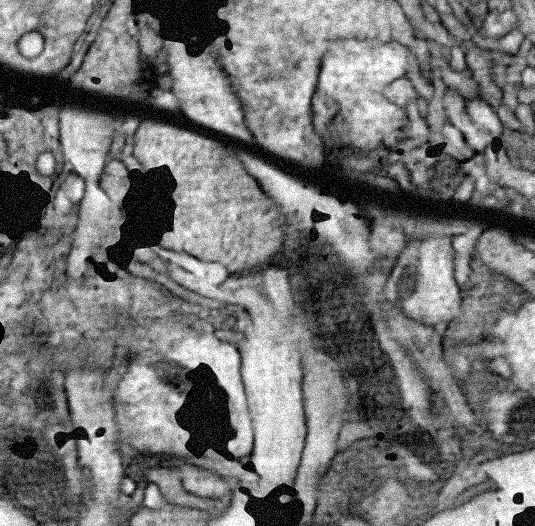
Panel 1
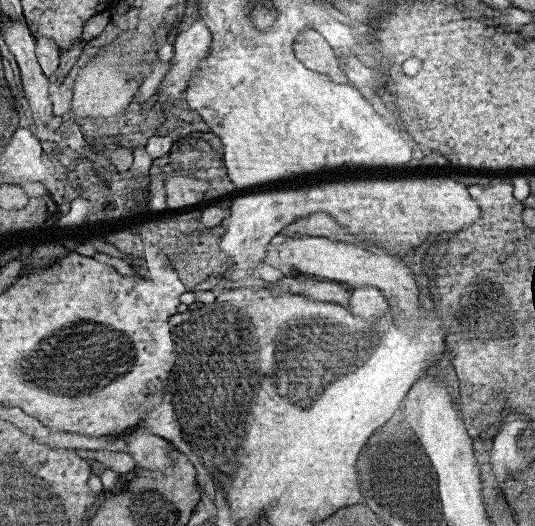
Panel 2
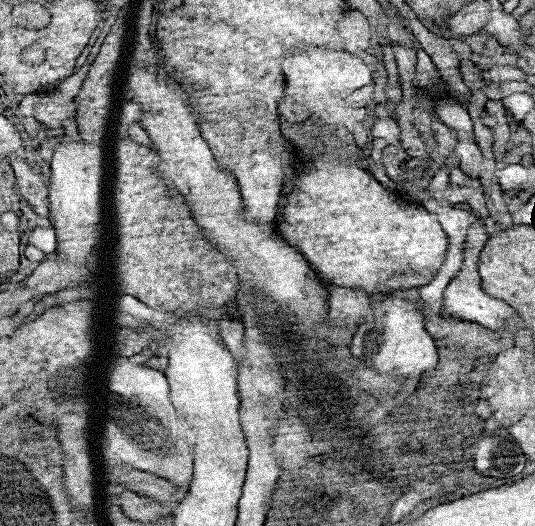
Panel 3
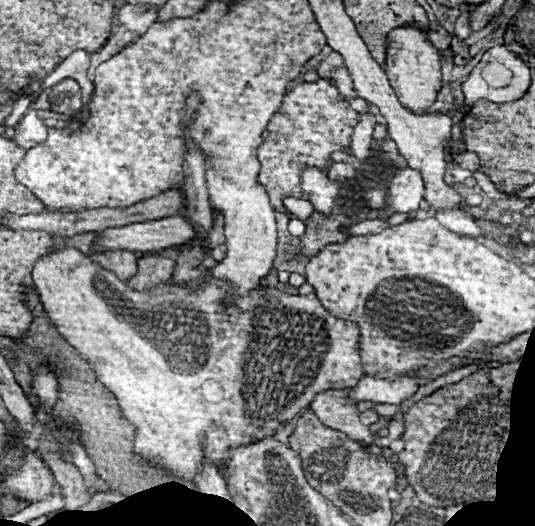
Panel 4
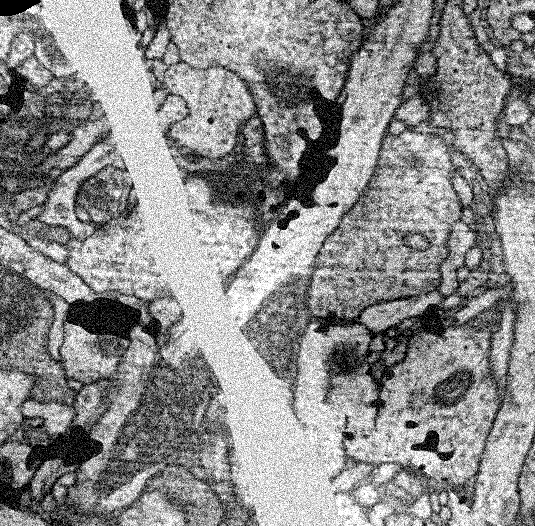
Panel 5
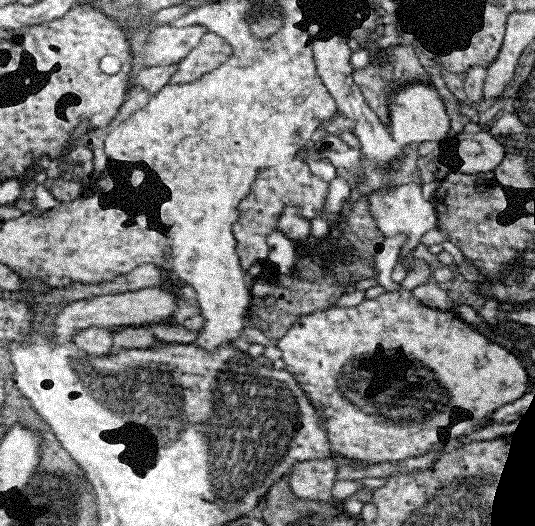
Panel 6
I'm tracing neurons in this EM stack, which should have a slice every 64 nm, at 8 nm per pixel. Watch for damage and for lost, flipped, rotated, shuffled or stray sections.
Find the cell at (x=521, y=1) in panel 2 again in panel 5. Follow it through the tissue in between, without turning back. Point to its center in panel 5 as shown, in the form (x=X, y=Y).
(x=32, y=72)

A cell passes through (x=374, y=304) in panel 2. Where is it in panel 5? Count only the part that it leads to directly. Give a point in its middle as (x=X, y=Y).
(x=164, y=312)

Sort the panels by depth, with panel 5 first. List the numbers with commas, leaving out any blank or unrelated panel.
5, 1, 3, 4, 6, 2

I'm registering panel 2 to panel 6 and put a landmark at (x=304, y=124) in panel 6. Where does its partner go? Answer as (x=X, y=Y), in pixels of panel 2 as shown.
(x=214, y=115)

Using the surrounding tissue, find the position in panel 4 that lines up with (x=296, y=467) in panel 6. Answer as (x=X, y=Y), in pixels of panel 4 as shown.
(x=324, y=393)

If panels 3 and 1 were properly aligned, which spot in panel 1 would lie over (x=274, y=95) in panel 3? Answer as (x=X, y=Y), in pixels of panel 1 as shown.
(x=309, y=82)

